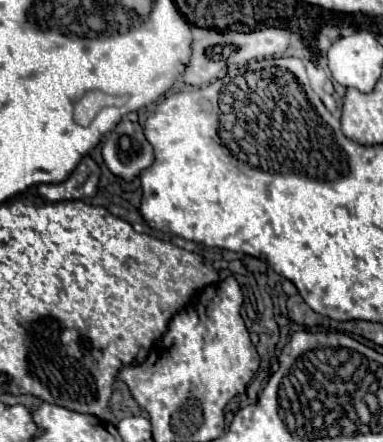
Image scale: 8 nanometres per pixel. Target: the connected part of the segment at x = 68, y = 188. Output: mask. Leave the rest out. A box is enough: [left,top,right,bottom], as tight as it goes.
[38,156,100,202]

